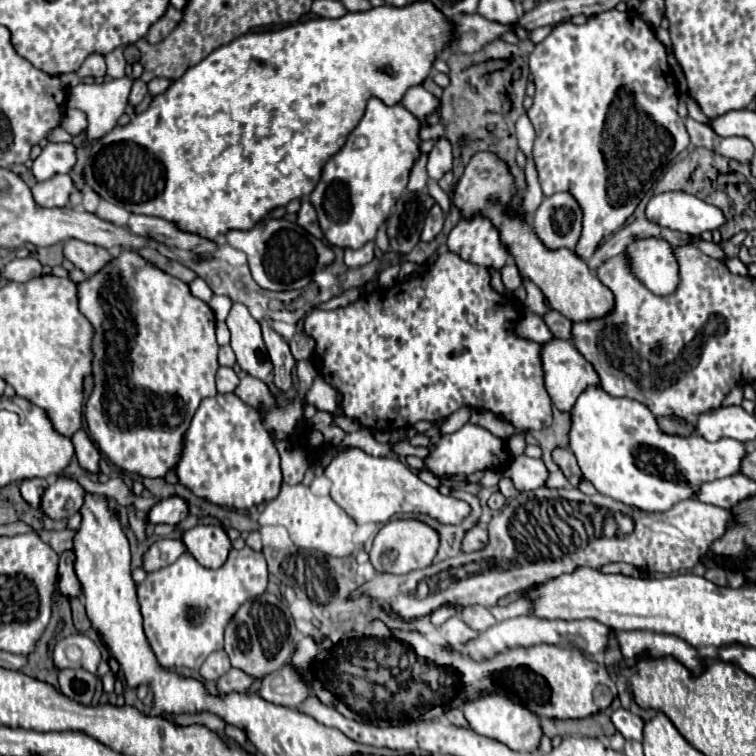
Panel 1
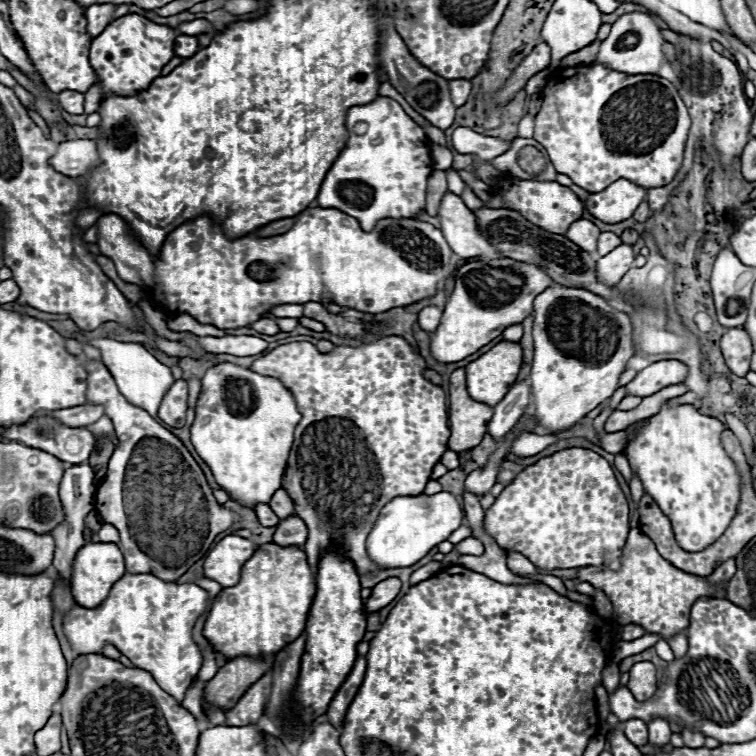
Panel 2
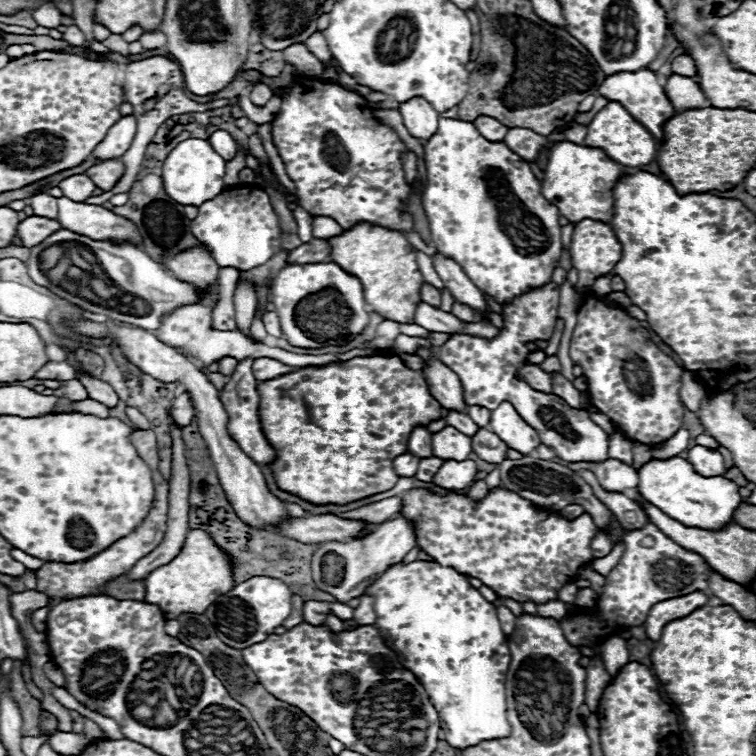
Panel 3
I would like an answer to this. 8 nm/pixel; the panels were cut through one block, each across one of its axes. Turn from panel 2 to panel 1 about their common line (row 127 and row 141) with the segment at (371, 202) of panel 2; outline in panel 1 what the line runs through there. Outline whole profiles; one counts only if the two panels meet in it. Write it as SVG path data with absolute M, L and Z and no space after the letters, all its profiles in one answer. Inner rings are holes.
M378 98L368 102L366 114L344 148L328 160L320 182L310 194L318 224L330 246L356 250L376 238L378 228L406 190L410 168L420 156L418 130L420 122L404 106L386 106Z

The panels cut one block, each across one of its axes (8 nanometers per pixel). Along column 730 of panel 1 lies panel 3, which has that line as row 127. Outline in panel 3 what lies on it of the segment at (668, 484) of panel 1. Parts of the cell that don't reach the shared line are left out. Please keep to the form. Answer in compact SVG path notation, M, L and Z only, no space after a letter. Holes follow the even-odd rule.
M440 118L440 126L438 132L424 144L424 162L426 162L426 176L428 176L428 184L426 190L422 194L422 206L424 212L428 216L428 224L430 224L430 236L432 236L432 244L448 258L452 258L466 274L468 278L488 296L492 296L498 304L504 302L512 302L516 296L526 294L530 288L542 288L544 284L552 282L552 272L554 268L560 264L560 254L562 254L562 236L560 236L560 212L556 206L552 206L546 198L542 198L540 194L540 182L538 178L532 174L528 162L524 158L520 158L518 154L514 154L504 142L488 142L484 136L480 136L480 132L476 130L476 126L472 122L462 122L462 120L452 120L452 118Z

